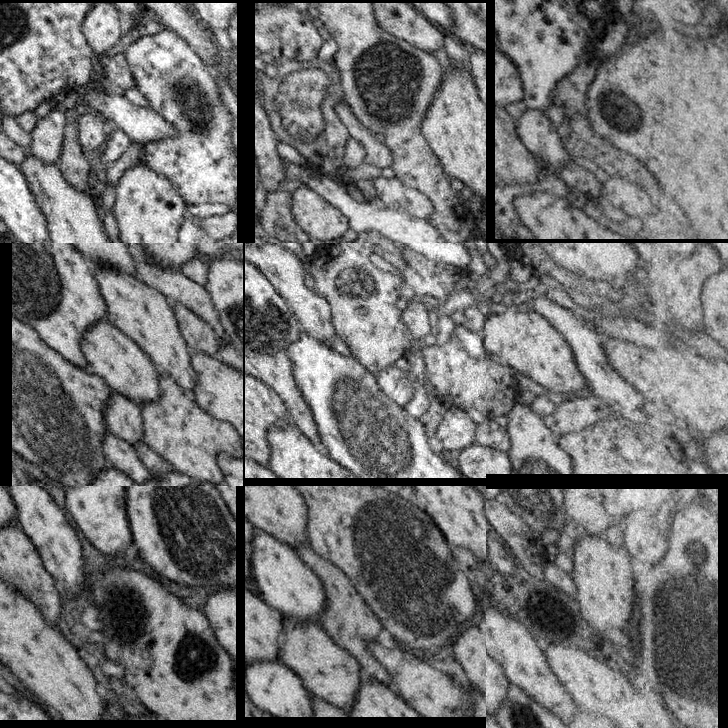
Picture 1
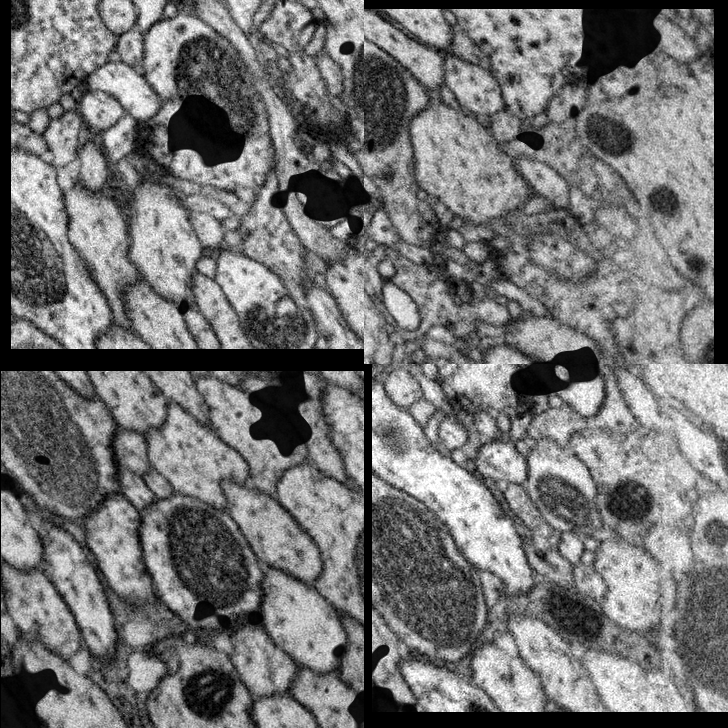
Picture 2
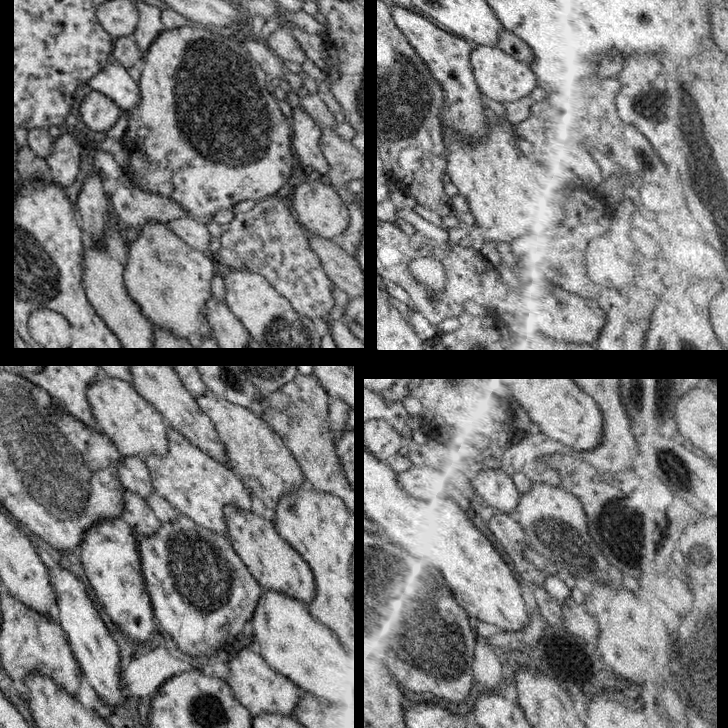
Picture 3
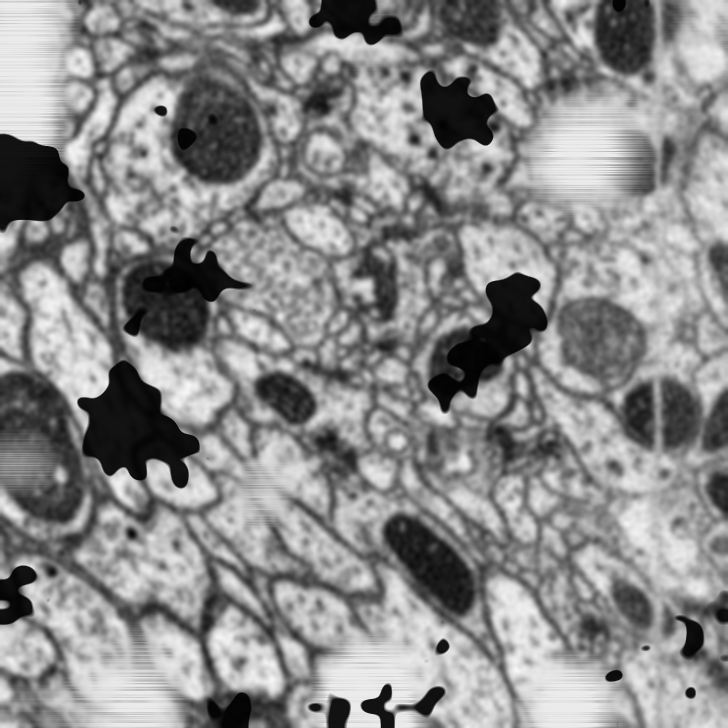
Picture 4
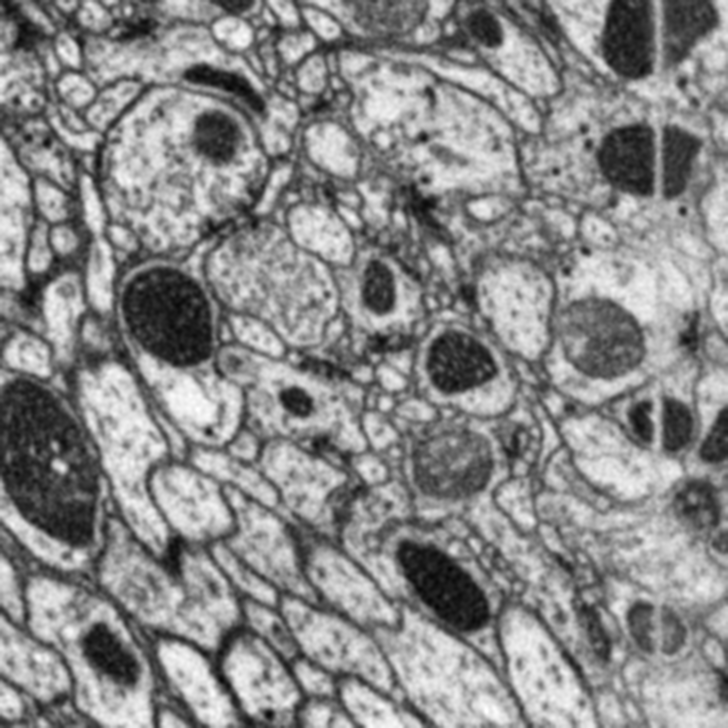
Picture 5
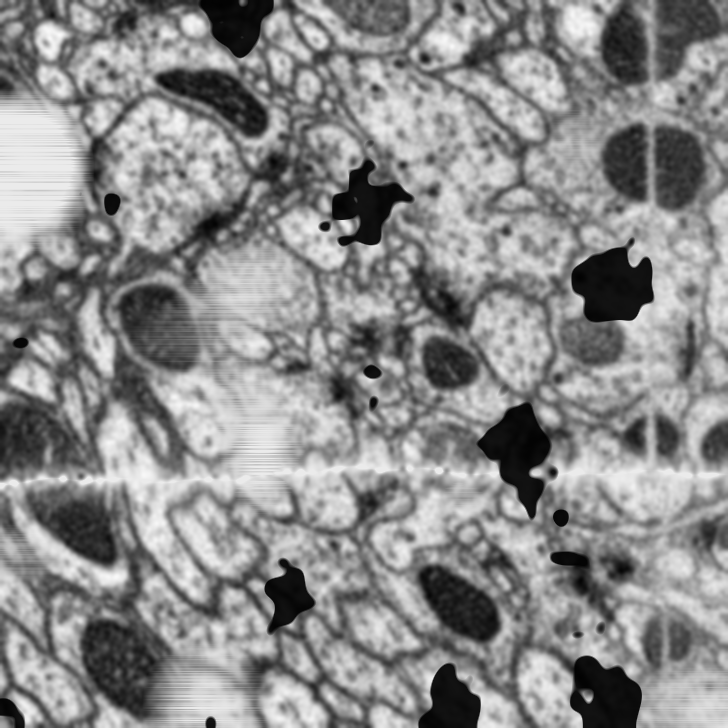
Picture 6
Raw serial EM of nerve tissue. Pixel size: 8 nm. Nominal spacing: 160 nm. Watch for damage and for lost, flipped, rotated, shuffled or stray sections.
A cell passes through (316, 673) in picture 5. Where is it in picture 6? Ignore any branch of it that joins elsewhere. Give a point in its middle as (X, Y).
(342, 707)

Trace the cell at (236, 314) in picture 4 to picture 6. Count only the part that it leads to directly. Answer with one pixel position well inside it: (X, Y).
(248, 342)

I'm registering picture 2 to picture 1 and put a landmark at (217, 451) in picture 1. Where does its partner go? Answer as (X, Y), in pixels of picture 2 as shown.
(206, 458)

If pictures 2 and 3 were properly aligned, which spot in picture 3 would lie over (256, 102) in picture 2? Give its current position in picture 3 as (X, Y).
(255, 110)

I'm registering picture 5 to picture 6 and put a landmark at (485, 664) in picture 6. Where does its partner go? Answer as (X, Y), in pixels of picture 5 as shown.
(478, 664)

